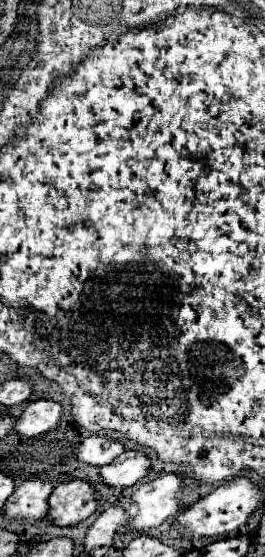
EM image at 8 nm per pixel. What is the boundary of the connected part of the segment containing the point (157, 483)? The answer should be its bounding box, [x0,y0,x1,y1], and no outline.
[129,474,183,530]

